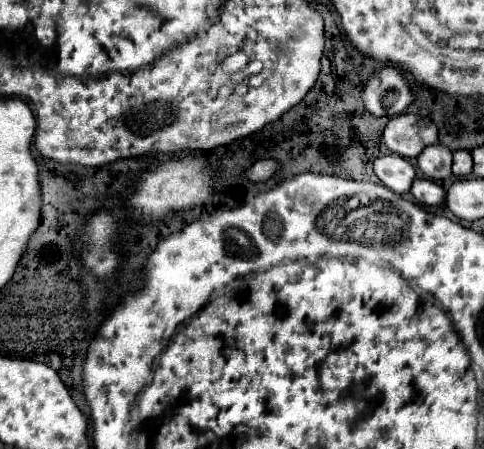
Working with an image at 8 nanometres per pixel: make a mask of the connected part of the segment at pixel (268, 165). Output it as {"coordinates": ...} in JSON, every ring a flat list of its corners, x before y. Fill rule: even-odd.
{"coordinates":[[264,159,264,161,256,161,250,169,246,169,244,177,248,181,258,183,258,181,266,181,276,169,278,169,278,163,274,159]]}

